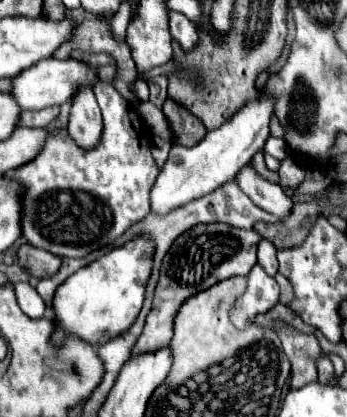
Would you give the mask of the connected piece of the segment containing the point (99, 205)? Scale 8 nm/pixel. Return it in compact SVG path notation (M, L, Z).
M98 79L93 91L104 116L104 136L98 148L82 152L70 140L68 130L60 128L54 130L38 160L18 168L18 172L8 172L10 178L26 184L24 238L62 258L82 258L104 248L142 220L150 212L150 190L158 172L152 158L152 134L134 128L132 104L106 80Z

